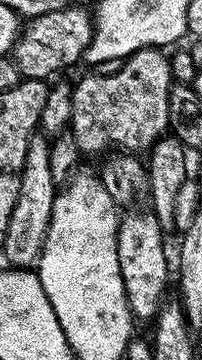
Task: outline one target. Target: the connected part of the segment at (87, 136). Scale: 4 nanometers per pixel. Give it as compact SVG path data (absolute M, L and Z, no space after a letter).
M146 47L134 52L123 60L121 68L114 73L92 73L75 80L73 91L73 115L70 130L78 141L78 149L85 155L103 156L105 153L119 149L133 153L144 153L165 138L168 126L168 106L170 89L174 80L171 75L169 56L163 50Z

